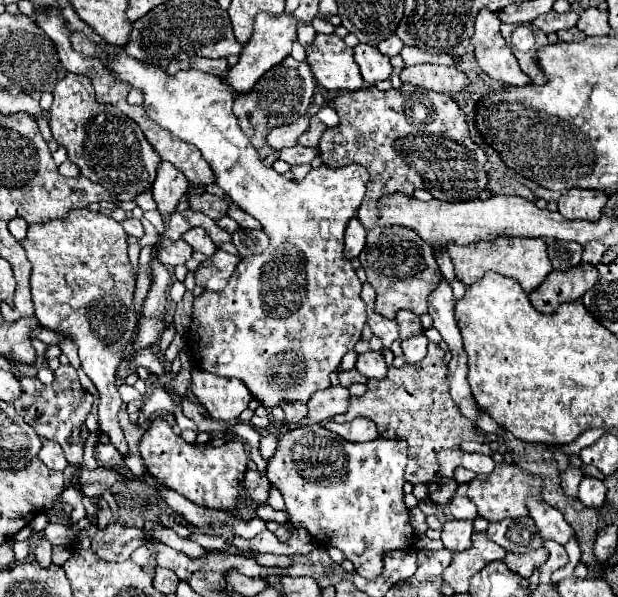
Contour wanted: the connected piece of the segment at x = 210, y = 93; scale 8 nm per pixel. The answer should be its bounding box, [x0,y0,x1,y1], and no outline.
[110,52,370,408]

